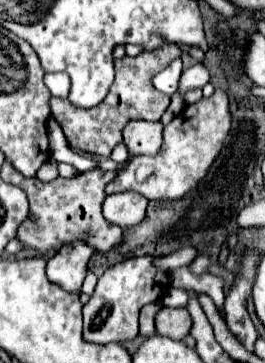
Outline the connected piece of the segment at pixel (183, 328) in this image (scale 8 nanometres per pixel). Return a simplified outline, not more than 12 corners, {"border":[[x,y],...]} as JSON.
{"border":[[163,308],[157,334],[183,340],[193,320],[185,308]]}

